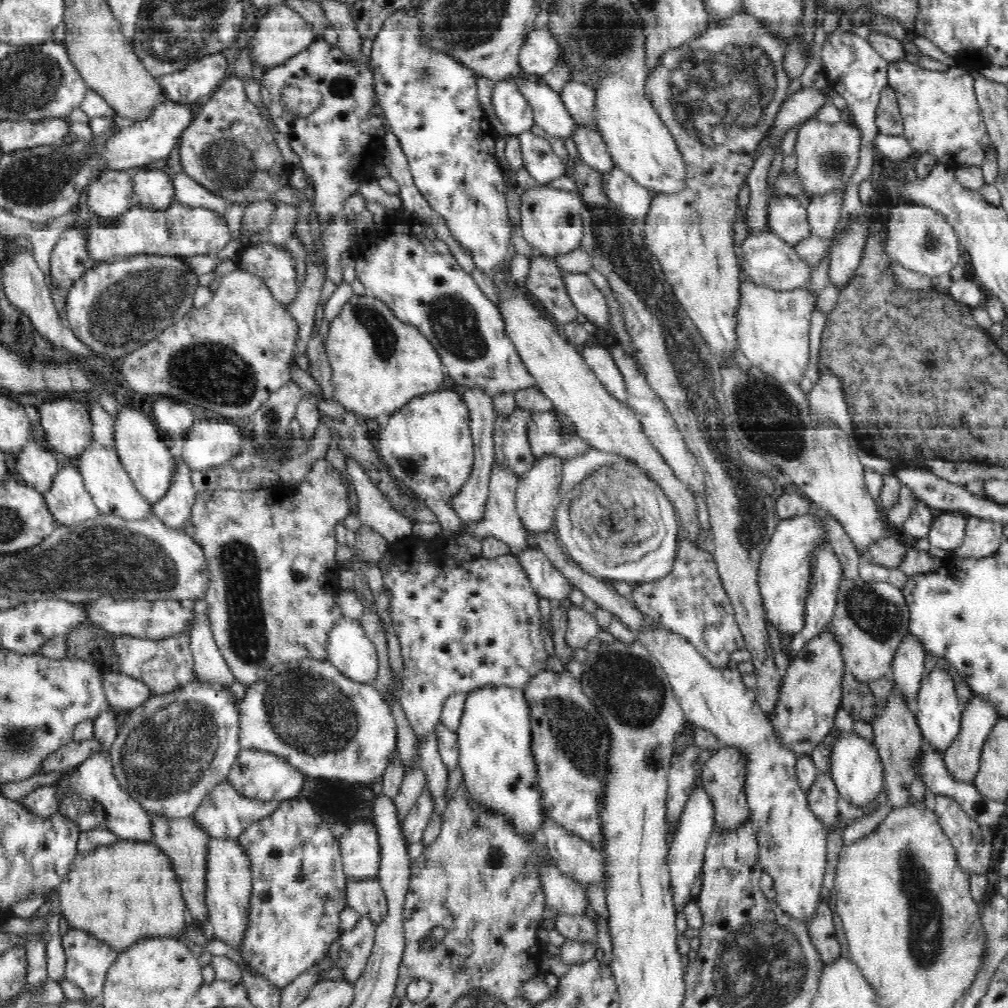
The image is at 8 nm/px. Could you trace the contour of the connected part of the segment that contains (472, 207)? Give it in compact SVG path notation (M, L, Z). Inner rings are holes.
M400 8L396 12L392 12L392 16L388 17L388 20L382 24L380 32L372 40L372 49L368 63L370 69L372 69L372 77L374 77L374 93L380 108L384 112L387 123L386 129L390 130L398 138L400 147L402 147L402 151L404 151L404 155L407 157L416 188L423 194L432 210L435 210L444 218L450 233L458 241L459 246L470 253L475 262L475 267L490 278L491 273L494 273L495 269L499 268L499 265L502 265L503 262L510 262L516 255L515 248L510 243L510 233L513 226L510 225L510 219L508 219L508 206L506 205L506 196L504 195L504 192L506 192L504 187L504 171L499 164L494 149L497 140L496 131L492 124L486 120L487 117L484 115L482 107L480 107L478 85L476 84L475 76L463 64L456 63L451 56L432 51L428 46L423 46L423 43L420 42L419 20L416 18L417 10L418 8L411 8L408 11L404 11L404 8Z

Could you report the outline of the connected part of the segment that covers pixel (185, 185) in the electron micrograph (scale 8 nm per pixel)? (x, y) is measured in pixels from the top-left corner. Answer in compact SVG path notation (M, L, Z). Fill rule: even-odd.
M185 173L170 174L170 181L174 187L176 202L188 206L209 208L222 215L226 214L229 206L227 200L208 191Z

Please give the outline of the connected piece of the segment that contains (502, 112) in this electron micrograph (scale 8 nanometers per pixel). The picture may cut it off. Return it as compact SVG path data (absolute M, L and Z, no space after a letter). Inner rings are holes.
M515 79L502 80L492 86L492 107L498 118L499 130L506 136L531 131L534 113L515 86Z

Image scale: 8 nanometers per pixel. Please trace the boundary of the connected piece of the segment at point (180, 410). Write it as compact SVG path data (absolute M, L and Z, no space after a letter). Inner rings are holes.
M154 400L152 410L159 428L168 434L170 440L180 440L198 419L187 404L172 400Z

